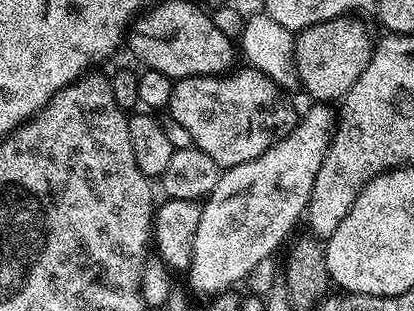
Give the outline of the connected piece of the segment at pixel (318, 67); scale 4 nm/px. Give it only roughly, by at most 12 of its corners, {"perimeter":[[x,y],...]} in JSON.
{"perimeter":[[353,17],[295,35],[295,73],[315,101],[342,100],[373,39]]}

